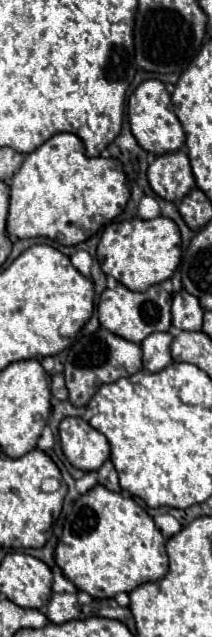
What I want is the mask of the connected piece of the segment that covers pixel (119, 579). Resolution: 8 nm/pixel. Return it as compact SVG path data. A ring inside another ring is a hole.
M96 484L74 502L74 520L64 530L64 536L56 546L56 562L64 576L70 578L78 590L88 592L92 598L114 598L118 592L132 592L144 582L160 580L168 572L168 556L164 544L166 538L154 526L154 520L146 514L146 510L142 510L132 498L124 498L118 492Z

